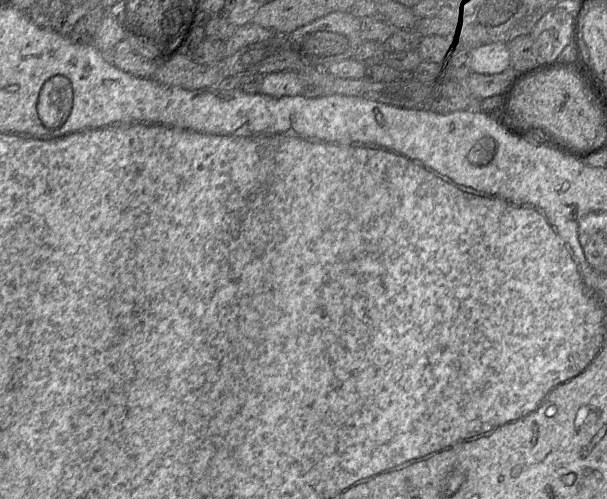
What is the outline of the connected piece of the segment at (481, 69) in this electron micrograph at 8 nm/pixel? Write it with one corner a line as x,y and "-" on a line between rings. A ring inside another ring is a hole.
493,43
481,47
469,54
471,73
497,75
511,68
510,53
507,44

